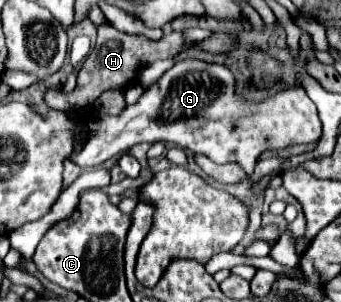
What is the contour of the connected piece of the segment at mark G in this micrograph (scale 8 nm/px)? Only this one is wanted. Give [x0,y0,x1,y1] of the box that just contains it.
[69,58,321,174]

